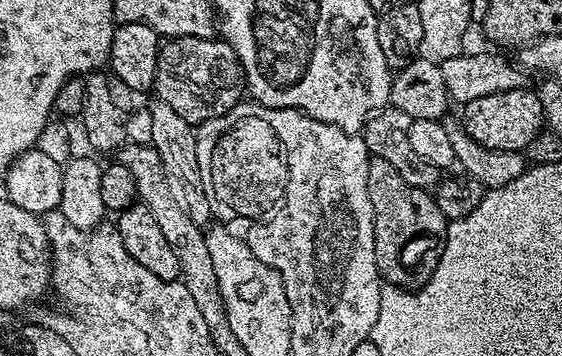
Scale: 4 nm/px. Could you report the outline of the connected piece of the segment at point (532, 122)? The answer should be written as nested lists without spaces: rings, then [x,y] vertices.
[[[525,86],[498,94],[486,94],[486,98],[474,98],[474,102],[463,105],[462,125],[466,134],[491,151],[523,150],[546,124],[545,101],[540,101],[530,88]]]

